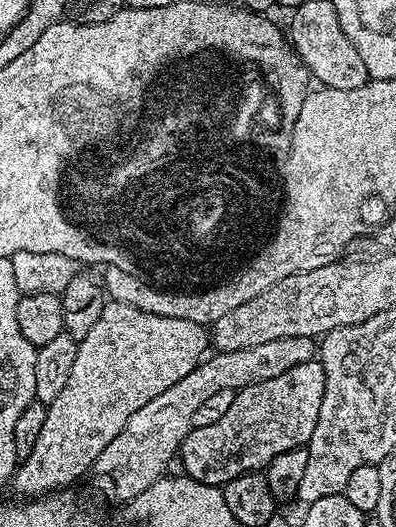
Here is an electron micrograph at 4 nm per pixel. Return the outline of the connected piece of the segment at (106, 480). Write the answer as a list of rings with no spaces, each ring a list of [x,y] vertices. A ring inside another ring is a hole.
[[[279,337],[276,341],[268,341],[249,349],[220,351],[203,358],[202,362],[196,365],[196,369],[192,369],[192,373],[188,373],[188,377],[176,381],[176,385],[164,389],[164,393],[160,393],[160,397],[148,401],[148,405],[142,406],[138,412],[132,413],[132,417],[128,417],[124,429],[120,429],[120,434],[105,447],[104,453],[100,453],[100,457],[96,457],[92,468],[93,474],[98,474],[103,489],[110,491],[112,498],[119,499],[122,505],[129,504],[131,499],[136,498],[140,493],[144,493],[144,489],[148,489],[148,485],[152,485],[158,479],[163,478],[171,470],[170,462],[173,459],[175,462],[176,456],[181,452],[184,437],[194,426],[192,416],[196,414],[196,409],[200,409],[200,405],[204,405],[204,401],[208,401],[208,397],[220,393],[220,389],[228,389],[237,393],[248,385],[268,381],[271,377],[280,377],[280,373],[286,373],[288,369],[294,369],[296,365],[304,365],[309,359],[315,358],[315,355],[316,343],[314,339],[308,337]]]

